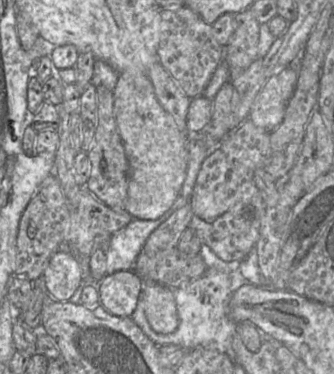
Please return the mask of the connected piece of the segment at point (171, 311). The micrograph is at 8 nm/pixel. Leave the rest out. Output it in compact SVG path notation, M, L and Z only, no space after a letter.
M144 283L142 294L151 328L159 334L173 333L179 324L174 290L158 283Z

